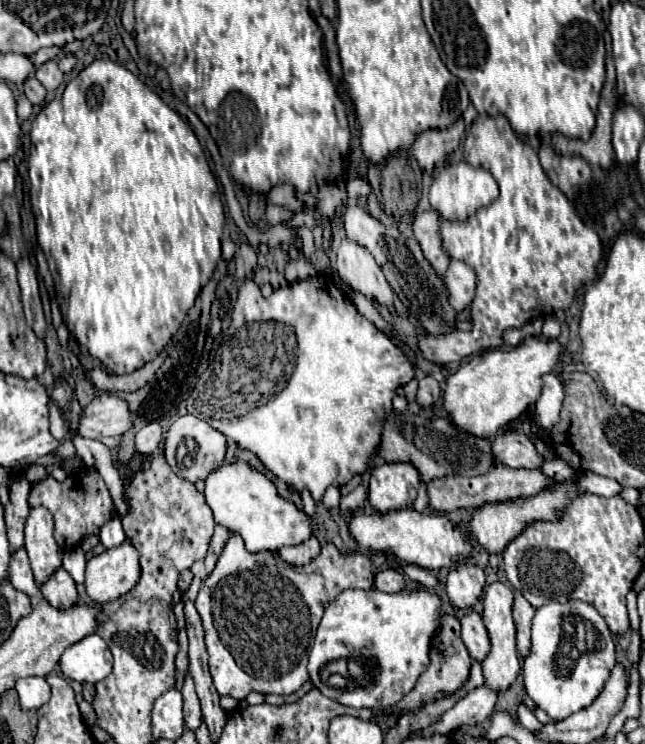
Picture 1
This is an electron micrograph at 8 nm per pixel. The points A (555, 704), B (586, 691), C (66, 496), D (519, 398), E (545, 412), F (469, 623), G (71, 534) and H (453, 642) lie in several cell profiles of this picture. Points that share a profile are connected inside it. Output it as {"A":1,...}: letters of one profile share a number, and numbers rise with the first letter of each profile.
{"A":1,"B":1,"C":2,"D":3,"E":4,"F":5,"G":2,"H":6}

